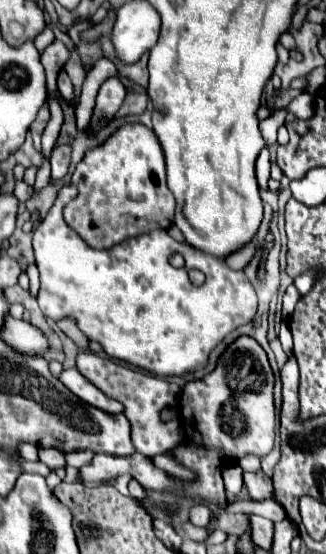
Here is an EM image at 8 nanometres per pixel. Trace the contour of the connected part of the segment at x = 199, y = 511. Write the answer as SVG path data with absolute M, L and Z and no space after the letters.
M193 506L193 508L191 508L191 518L189 518L189 522L191 522L193 526L207 526L207 522L209 522L209 510L207 510L205 506Z

